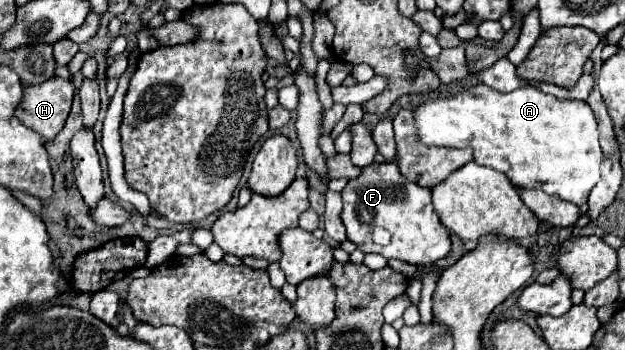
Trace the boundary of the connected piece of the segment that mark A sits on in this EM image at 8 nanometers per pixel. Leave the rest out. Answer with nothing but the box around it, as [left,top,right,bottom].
[413,85,603,205]

